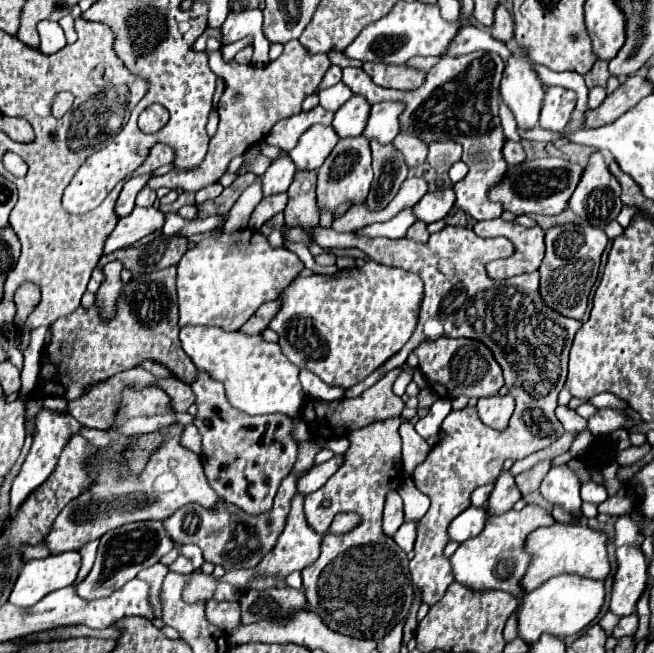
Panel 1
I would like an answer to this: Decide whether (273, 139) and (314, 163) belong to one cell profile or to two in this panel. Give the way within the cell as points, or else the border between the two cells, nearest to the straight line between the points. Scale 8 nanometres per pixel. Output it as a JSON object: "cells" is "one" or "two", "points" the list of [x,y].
{"cells":"two","points":[[287,154],[295,148],[297,141],[305,131],[309,130],[309,127],[316,124],[332,126]]}

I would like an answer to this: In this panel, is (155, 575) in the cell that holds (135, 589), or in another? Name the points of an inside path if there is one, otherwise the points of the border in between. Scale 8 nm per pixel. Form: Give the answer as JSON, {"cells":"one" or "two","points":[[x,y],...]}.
{"cells":"two","points":[[136,578],[142,579],[143,581],[149,583],[150,585],[150,604],[153,606],[153,611],[155,614],[155,619],[153,619],[152,621]]}

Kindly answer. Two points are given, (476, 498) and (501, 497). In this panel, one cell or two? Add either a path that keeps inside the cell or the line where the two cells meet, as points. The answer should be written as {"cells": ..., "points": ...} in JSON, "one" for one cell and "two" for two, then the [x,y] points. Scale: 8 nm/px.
{"cells":"two","points":[[486,506],[490,494],[493,492],[494,484]]}

